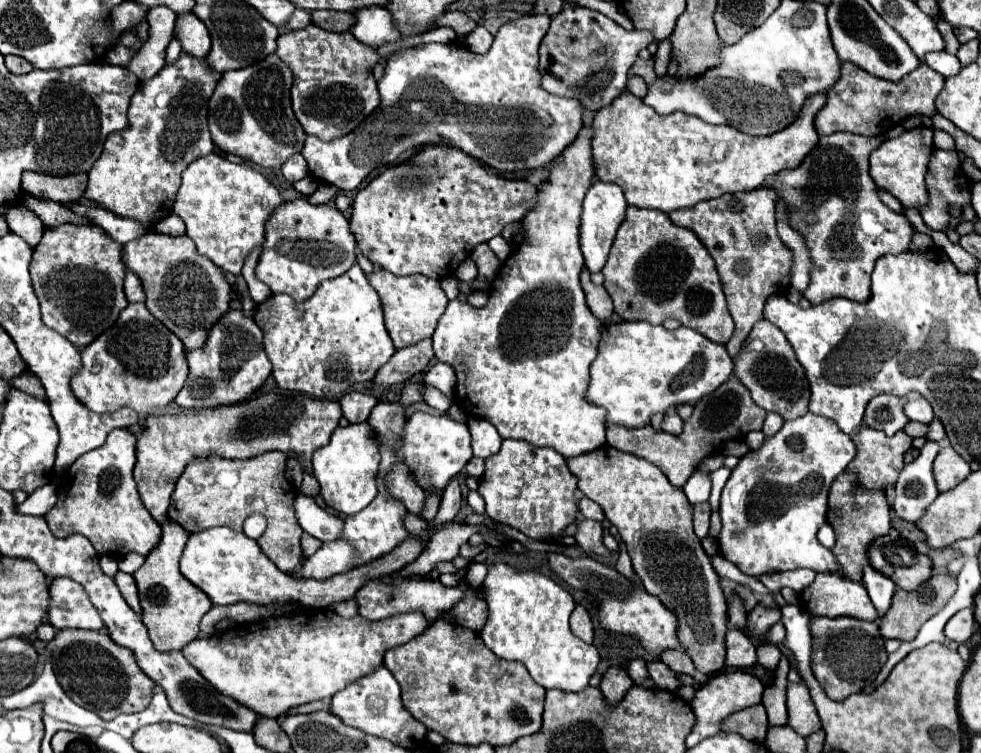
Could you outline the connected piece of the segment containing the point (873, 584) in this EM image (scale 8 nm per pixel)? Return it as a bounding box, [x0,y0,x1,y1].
[862,565,896,625]

